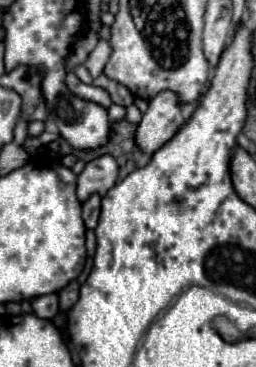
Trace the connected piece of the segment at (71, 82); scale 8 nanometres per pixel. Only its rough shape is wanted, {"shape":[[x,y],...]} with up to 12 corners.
{"shape":[[73,72],[67,74],[67,86],[75,96],[111,106],[103,88],[83,84]]}

